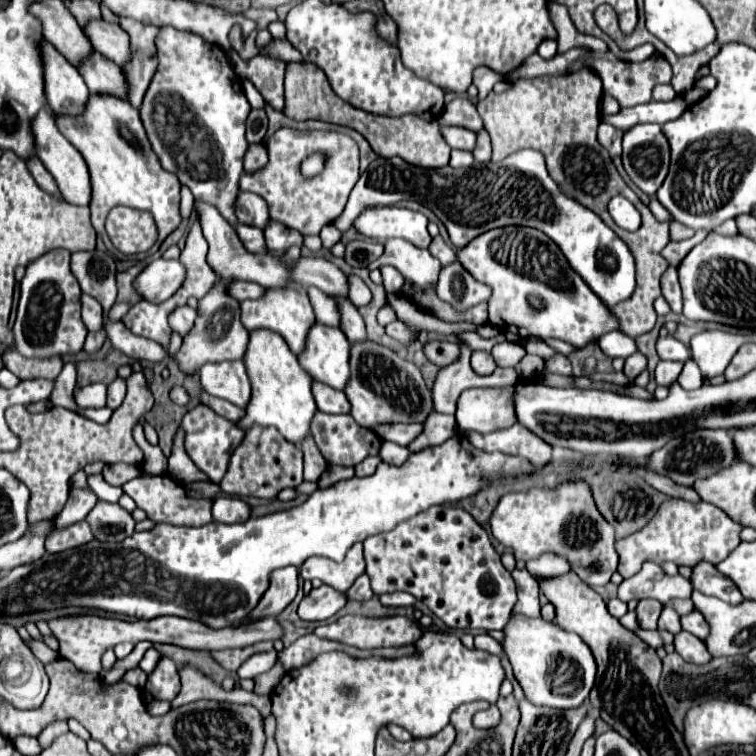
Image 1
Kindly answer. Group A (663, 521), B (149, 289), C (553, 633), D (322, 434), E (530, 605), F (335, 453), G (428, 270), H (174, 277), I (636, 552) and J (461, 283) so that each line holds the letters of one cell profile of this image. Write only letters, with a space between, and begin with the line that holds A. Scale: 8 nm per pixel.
A I
B H
C
D F
E
G
J

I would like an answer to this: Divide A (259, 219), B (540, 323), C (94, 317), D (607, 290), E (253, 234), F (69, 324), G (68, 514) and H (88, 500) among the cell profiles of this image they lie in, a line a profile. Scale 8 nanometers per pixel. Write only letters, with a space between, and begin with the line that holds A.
A
B
C
D
E
F
G H

